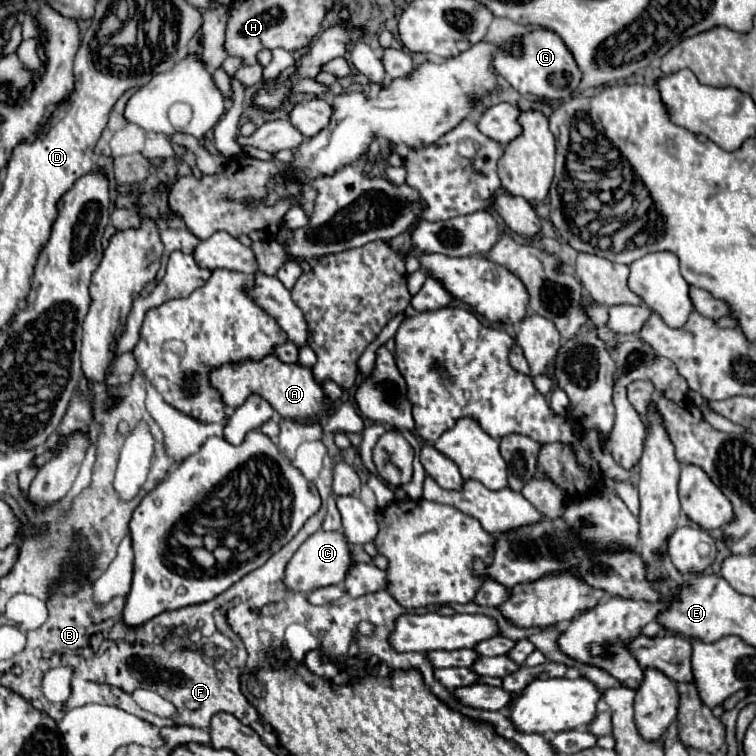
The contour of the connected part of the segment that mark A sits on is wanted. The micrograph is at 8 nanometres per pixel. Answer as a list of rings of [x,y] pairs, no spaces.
[[[265,356],[261,362],[249,360],[243,364],[225,364],[211,372],[211,382],[221,392],[229,414],[241,406],[249,394],[261,394],[279,412],[281,418],[291,418],[293,422],[321,422],[333,408],[333,402],[329,400],[323,386],[315,382],[315,376],[309,368],[299,364],[285,364],[277,356]]]

